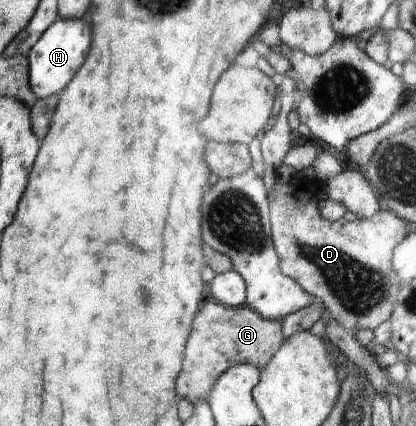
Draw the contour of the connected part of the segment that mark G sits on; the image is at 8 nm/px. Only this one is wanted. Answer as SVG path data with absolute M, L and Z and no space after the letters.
M207 302L201 306L201 310L196 312L192 324L193 332L185 348L185 362L177 376L177 394L181 398L187 398L193 405L198 401L208 400L215 383L228 368L245 363L264 367L284 343L282 321L263 318L258 312L247 306L233 308L221 303Z

